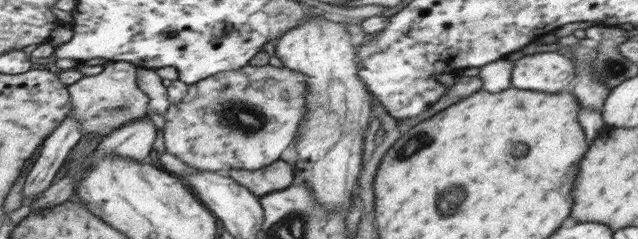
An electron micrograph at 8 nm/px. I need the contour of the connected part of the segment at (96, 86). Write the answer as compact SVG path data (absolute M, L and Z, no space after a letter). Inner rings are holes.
M107 61L104 64L104 69L95 76L84 76L81 80L75 81L75 84L70 84L69 100L72 104L72 109L67 117L75 117L82 124L82 138L89 134L97 134L97 136L106 137L112 130L118 129L125 123L138 118L143 118L147 115L147 107L149 106L149 98L144 94L137 85L137 66L130 62L113 62Z

